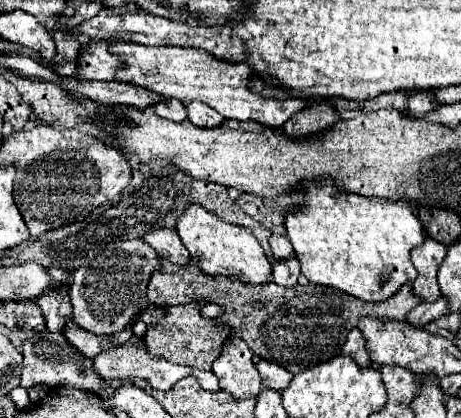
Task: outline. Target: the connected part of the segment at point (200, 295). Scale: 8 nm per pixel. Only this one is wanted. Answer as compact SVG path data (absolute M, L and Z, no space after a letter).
M163 262L163 270L153 272L149 282L149 302L161 308L177 306L183 302L207 300L225 308L225 312L217 318L217 324L231 328L233 338L243 338L253 354L273 364L287 368L291 374L299 370L313 368L321 362L327 362L339 356L343 350L343 342L347 334L357 326L359 318L371 316L379 320L405 320L405 314L421 304L421 298L411 294L409 286L403 286L393 298L381 304L367 304L357 300L345 292L327 288L327 286L277 286L273 282L263 286L245 286L233 278L209 278L201 272L197 262L189 262L189 268Z

